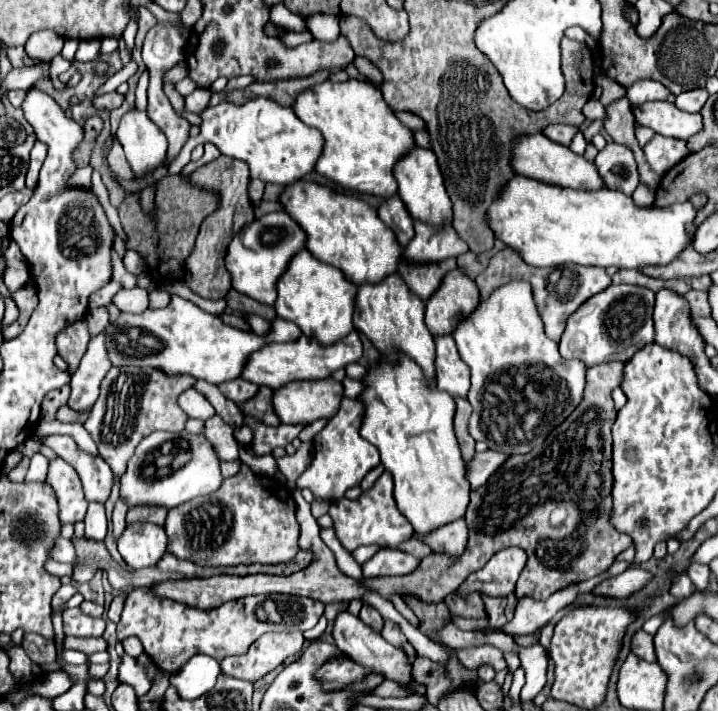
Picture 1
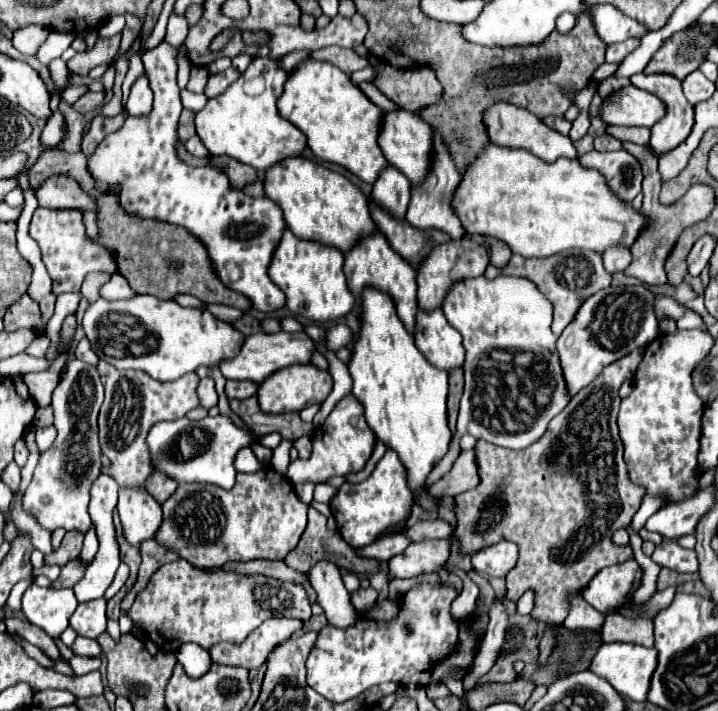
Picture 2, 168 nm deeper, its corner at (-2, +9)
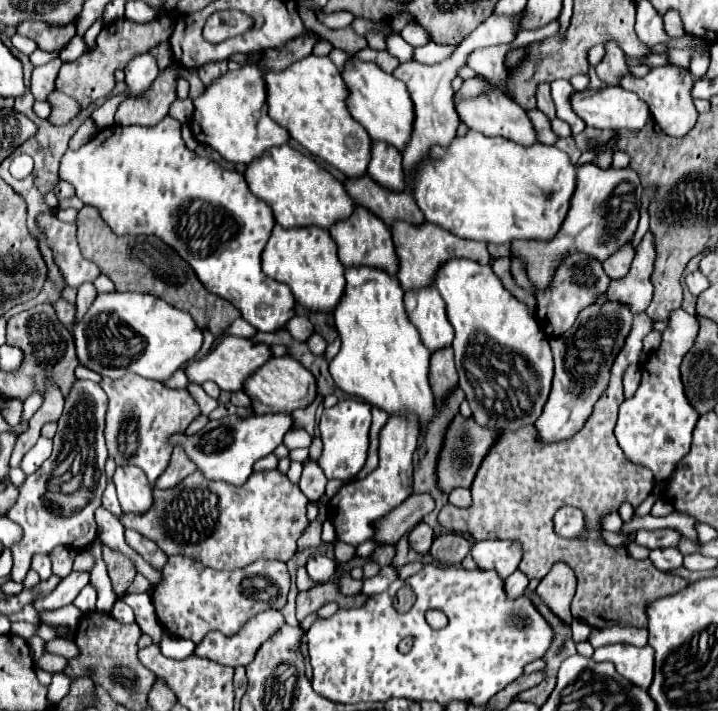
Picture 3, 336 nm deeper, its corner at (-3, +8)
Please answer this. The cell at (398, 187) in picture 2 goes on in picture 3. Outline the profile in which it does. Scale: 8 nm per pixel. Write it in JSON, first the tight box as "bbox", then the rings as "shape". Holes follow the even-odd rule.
{"bbox":[367,140,405,192],"shape":[[[371,140],[371,160],[367,166],[367,174],[373,180],[389,190],[401,192],[405,188],[405,176],[401,168],[401,152],[387,142]]]}

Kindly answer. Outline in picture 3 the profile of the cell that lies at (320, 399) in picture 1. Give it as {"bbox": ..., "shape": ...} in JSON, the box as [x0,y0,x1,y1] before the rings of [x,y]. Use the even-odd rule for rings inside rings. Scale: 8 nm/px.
{"bbox":[243,356,317,414],"shape":[[[279,356],[279,358],[271,358],[259,370],[255,370],[255,374],[251,374],[245,380],[243,392],[251,398],[251,408],[255,414],[269,414],[269,412],[281,412],[281,410],[293,412],[297,408],[309,406],[317,396],[317,386],[315,386],[313,374],[305,370],[295,358]]]}

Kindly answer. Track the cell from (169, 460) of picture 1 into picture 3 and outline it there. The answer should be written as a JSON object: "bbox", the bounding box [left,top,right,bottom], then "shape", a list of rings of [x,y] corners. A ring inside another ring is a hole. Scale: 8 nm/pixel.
{"bbox":[171,412,293,486],"shape":[[[277,412],[277,414],[265,414],[257,416],[251,414],[247,418],[241,416],[225,416],[221,420],[211,420],[199,434],[195,436],[183,436],[175,438],[171,436],[173,444],[179,444],[193,462],[197,462],[197,468],[213,480],[225,480],[233,486],[241,486],[247,482],[247,478],[253,472],[253,464],[271,454],[281,442],[283,436],[293,428],[293,418],[291,414]]]}

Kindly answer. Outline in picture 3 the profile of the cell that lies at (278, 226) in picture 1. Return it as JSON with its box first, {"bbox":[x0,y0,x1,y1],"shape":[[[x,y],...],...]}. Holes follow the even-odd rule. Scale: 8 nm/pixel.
{"bbox":[59,116,295,332],"shape":[[[169,116],[149,128],[121,124],[103,128],[79,150],[67,150],[63,154],[59,178],[75,188],[75,196],[83,204],[95,206],[117,236],[157,236],[189,262],[211,294],[229,300],[251,326],[261,332],[283,330],[295,316],[295,296],[285,284],[261,272],[261,252],[275,226],[273,212],[265,202],[249,194],[241,172],[225,170],[213,160],[199,158],[195,152],[187,150],[179,128],[181,124]]]}

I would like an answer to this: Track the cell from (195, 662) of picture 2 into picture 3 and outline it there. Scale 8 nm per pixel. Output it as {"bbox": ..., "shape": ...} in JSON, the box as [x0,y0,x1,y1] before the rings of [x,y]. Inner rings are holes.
{"bbox":[159,630,195,660],"shape":[[[165,630],[163,636],[161,636],[161,642],[159,642],[159,648],[161,648],[161,652],[163,652],[165,656],[183,660],[183,658],[187,658],[189,654],[193,654],[195,644],[189,642],[189,640],[177,638],[177,636],[173,636],[173,634],[169,634],[169,632]]]}

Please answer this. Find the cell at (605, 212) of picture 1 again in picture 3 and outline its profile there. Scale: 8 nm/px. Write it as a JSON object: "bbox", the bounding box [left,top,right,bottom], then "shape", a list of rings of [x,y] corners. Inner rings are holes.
{"bbox":[405,130,575,244],"shape":[[[469,130],[469,134],[463,134],[463,136],[455,136],[451,140],[449,146],[433,146],[427,154],[425,160],[421,160],[421,164],[417,164],[417,168],[411,172],[411,176],[405,176],[405,190],[413,194],[417,206],[421,208],[423,216],[427,222],[433,222],[433,224],[439,224],[441,228],[449,230],[451,234],[455,236],[461,236],[461,238],[469,238],[469,240],[481,240],[481,242],[489,242],[489,244],[509,244],[517,238],[527,238],[527,240],[533,240],[533,238],[553,238],[553,234],[557,234],[557,230],[561,228],[561,220],[565,220],[565,214],[569,210],[569,198],[573,196],[573,186],[575,186],[575,166],[571,164],[569,156],[561,150],[557,150],[555,146],[543,146],[543,144],[535,144],[535,146],[521,146],[521,144],[515,144],[507,138],[501,138],[501,136],[483,136],[479,132],[473,132]]]}

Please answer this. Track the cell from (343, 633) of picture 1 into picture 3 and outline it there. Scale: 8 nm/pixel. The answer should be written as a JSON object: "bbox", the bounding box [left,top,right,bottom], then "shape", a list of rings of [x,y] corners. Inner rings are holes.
{"bbox":[305,552,337,584],"shape":[[[315,552],[313,556],[309,556],[309,558],[307,558],[305,568],[307,568],[307,574],[309,574],[315,582],[325,584],[325,582],[329,582],[329,580],[333,578],[337,564],[335,564],[335,560],[327,558],[325,554]]]}

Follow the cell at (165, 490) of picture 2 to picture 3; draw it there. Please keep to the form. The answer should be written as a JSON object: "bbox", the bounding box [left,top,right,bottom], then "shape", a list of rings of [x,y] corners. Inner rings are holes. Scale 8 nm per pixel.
{"bbox":[155,446,197,490],"shape":[[[175,446],[173,448],[171,458],[173,458],[173,462],[169,462],[167,470],[155,482],[155,486],[161,488],[161,490],[177,486],[183,478],[187,478],[189,474],[193,474],[197,470],[197,466],[187,458],[187,454],[185,454],[185,450],[181,446]]]}

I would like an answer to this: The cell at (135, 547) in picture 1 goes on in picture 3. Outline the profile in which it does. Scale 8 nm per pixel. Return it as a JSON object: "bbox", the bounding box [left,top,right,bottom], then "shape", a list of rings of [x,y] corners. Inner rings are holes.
{"bbox":[113,466,151,514],"shape":[[[117,466],[113,474],[113,484],[123,512],[143,514],[151,504],[151,484],[145,478],[143,470],[137,466]]]}

